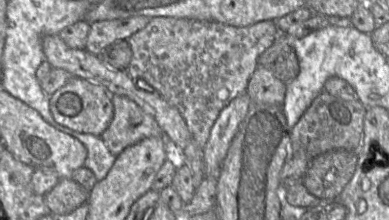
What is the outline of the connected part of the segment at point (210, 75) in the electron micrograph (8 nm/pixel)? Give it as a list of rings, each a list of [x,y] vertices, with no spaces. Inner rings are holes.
[[[156,17],[127,39],[132,50],[127,74],[137,85],[138,80],[145,81],[174,106],[192,135],[193,142],[177,153],[192,171],[195,190],[206,177],[204,147],[214,122],[234,98],[246,92],[259,56],[279,34],[274,20],[235,27],[214,21]]]

